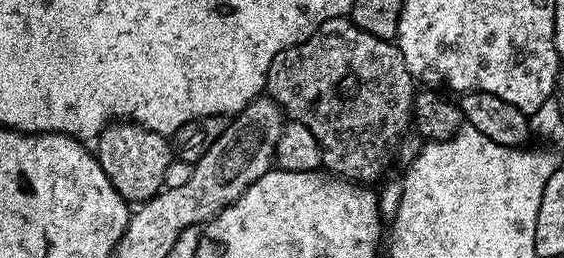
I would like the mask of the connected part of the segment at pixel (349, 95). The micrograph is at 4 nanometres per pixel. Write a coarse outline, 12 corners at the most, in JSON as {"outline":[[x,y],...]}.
{"outline":[[350,17],[277,52],[265,90],[323,166],[412,157],[416,79]]}

